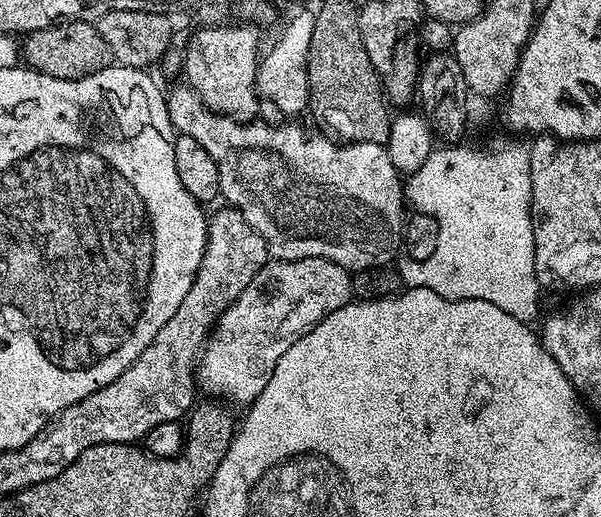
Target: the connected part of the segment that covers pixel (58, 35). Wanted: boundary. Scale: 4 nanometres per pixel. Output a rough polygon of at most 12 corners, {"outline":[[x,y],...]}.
{"outline":[[67,20],[20,41],[24,63],[64,80],[114,67],[96,23]]}

